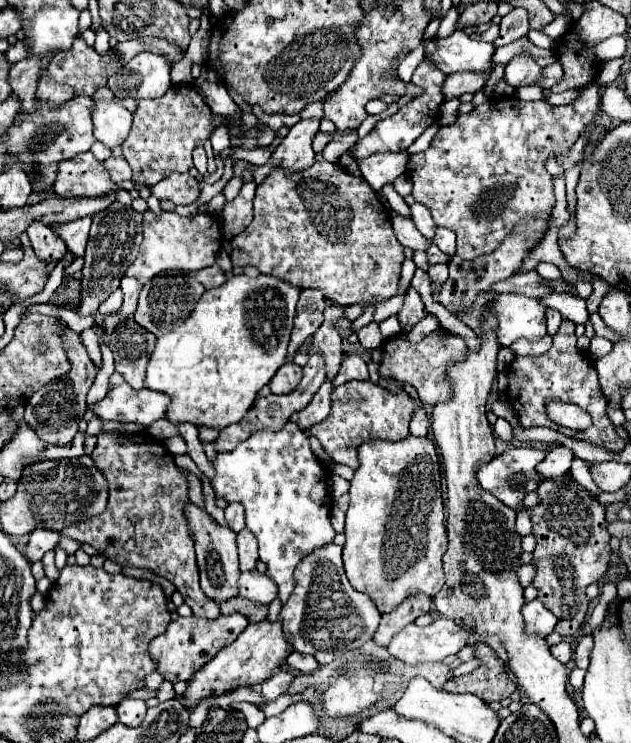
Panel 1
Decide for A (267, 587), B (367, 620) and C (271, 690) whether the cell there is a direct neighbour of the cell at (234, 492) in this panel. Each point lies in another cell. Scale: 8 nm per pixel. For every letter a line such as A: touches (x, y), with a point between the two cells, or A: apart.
A: touches (275, 582)
B: touches (297, 565)
C: apart

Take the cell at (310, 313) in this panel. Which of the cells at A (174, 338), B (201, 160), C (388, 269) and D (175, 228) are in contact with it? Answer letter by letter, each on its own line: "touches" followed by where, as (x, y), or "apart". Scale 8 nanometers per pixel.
A: touches (292, 325)
B: apart
C: touches (316, 289)
D: apart

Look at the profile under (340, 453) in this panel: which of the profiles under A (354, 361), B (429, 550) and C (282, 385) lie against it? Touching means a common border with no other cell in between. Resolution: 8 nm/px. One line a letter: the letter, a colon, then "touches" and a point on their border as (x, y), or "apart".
A: touches (350, 380)
B: touches (375, 440)
C: apart

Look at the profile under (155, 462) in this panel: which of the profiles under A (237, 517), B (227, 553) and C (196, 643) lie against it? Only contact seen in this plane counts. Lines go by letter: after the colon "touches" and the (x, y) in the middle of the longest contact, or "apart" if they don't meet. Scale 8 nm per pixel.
A: apart
B: touches (196, 558)
C: touches (205, 617)

